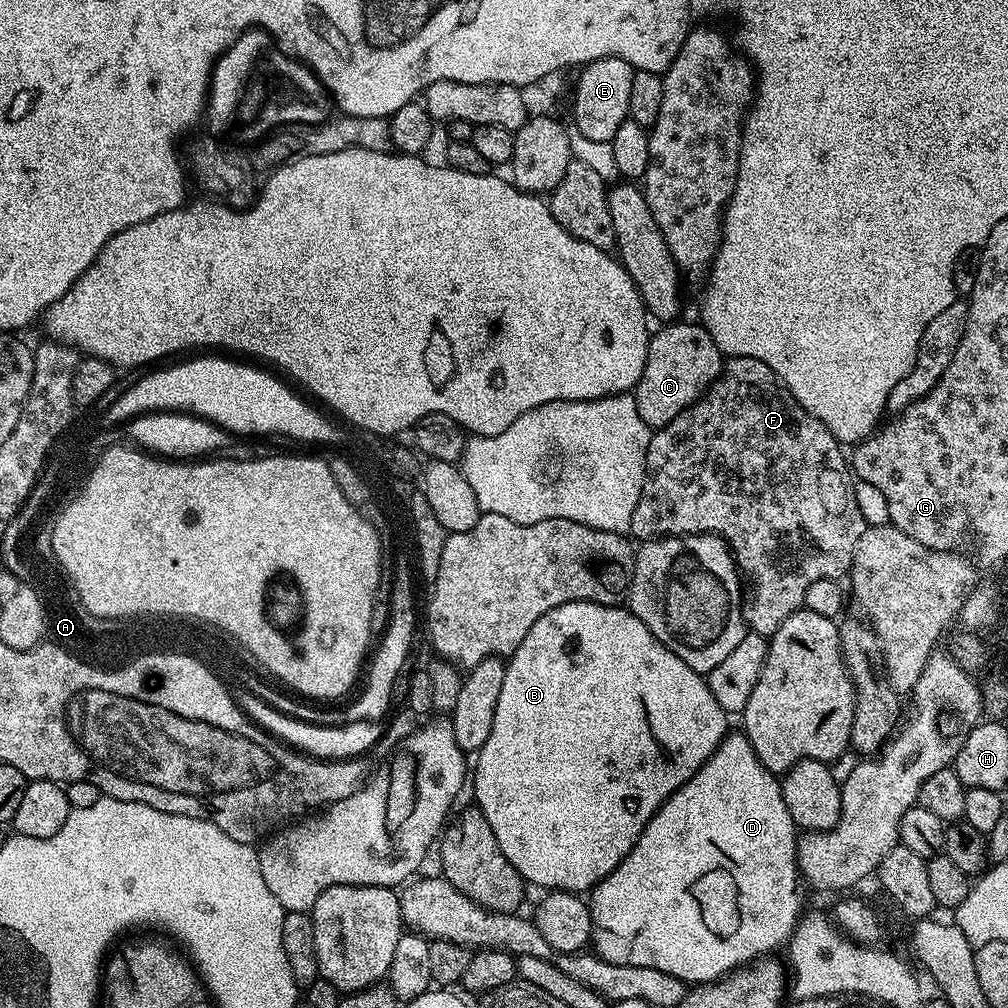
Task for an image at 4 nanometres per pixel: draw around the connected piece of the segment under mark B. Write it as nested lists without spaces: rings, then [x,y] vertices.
[[[571,600],[538,618],[534,626],[530,626],[530,634],[522,638],[518,650],[506,660],[508,669],[506,679],[502,682],[502,694],[498,694],[498,706],[494,710],[494,726],[490,726],[490,738],[475,753],[473,778],[475,807],[482,810],[486,822],[490,822],[490,830],[494,830],[494,838],[498,838],[498,846],[502,846],[502,854],[518,870],[518,874],[529,885],[537,884],[540,890],[558,892],[591,893],[596,885],[601,884],[630,854],[630,850],[638,842],[646,822],[692,775],[715,754],[720,743],[730,731],[729,713],[718,706],[714,694],[710,694],[708,681],[701,673],[690,670],[678,654],[674,654],[648,627],[639,620],[627,607],[615,604],[595,604]]]

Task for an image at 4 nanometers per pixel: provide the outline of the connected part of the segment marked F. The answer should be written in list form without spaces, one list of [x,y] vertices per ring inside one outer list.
[[[745,356],[731,357],[725,363],[724,370],[719,378],[709,386],[705,395],[699,400],[693,402],[686,410],[682,410],[682,414],[678,414],[678,418],[674,418],[674,422],[670,422],[666,426],[655,429],[652,432],[652,441],[648,447],[646,454],[646,470],[644,471],[644,489],[638,498],[638,506],[634,506],[634,518],[630,518],[630,533],[633,537],[637,536],[637,541],[643,542],[646,540],[655,540],[657,536],[697,536],[703,532],[710,532],[713,536],[720,536],[728,543],[732,549],[732,554],[736,558],[736,566],[740,569],[743,579],[752,587],[752,596],[756,599],[756,604],[745,603],[743,605],[744,618],[747,627],[758,633],[760,636],[771,637],[773,632],[778,630],[778,626],[782,626],[782,622],[786,622],[786,618],[790,618],[790,614],[800,611],[804,607],[804,599],[806,598],[806,590],[813,582],[818,582],[818,578],[830,578],[831,580],[840,580],[849,575],[852,559],[854,558],[854,550],[858,546],[858,538],[862,538],[865,530],[864,519],[862,518],[862,510],[858,510],[858,498],[856,497],[856,484],[854,483],[854,473],[850,467],[849,461],[846,459],[845,449],[842,447],[839,440],[834,438],[834,434],[826,427],[825,424],[818,418],[814,418],[814,414],[809,412],[795,400],[792,396],[792,391],[786,387],[782,381],[774,374],[774,370],[770,370],[770,366],[766,366],[766,362],[758,362],[758,358],[746,358]]]

